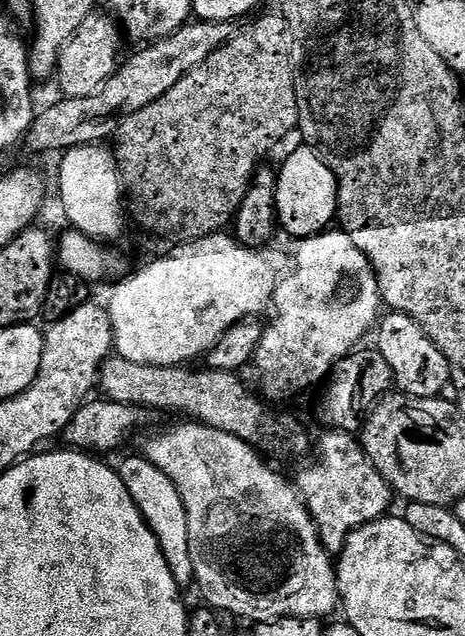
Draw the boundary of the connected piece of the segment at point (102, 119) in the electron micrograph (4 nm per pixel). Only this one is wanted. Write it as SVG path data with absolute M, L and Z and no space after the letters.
M200 21L190 23L173 31L171 35L144 44L140 53L135 54L129 61L120 66L106 84L102 85L93 95L85 99L63 97L56 105L48 109L40 108L35 114L35 122L31 124L31 131L27 135L26 144L31 145L35 153L56 153L80 148L83 145L98 145L107 143L114 138L129 115L137 115L141 107L149 107L149 103L157 103L165 91L169 91L193 71L193 67L201 67L213 51L225 47L229 39L233 39L237 29L229 21Z

